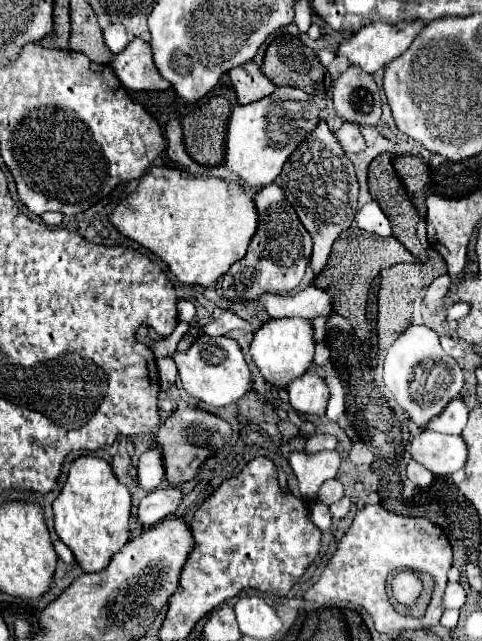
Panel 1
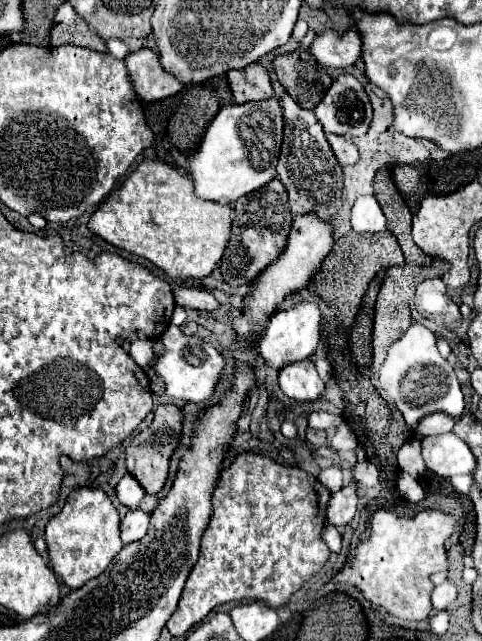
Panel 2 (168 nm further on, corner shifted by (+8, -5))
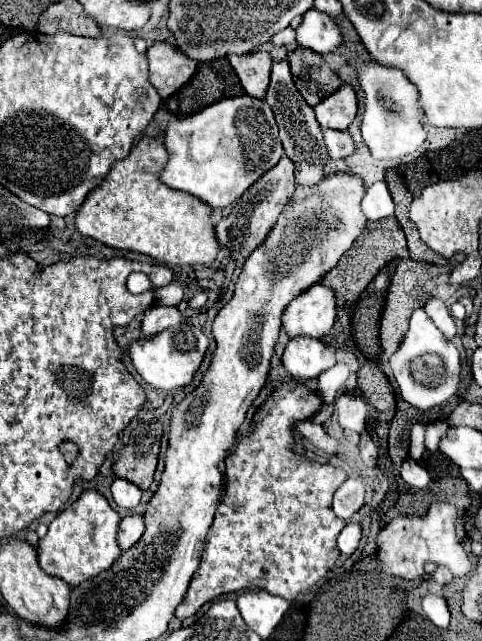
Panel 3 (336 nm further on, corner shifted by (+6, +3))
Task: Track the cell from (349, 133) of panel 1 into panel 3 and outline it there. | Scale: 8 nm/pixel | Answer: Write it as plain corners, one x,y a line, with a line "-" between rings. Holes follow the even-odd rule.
323,130
323,136
325,136
325,144
327,144
327,150
329,150
329,156
333,160
343,160
343,158
353,154
355,144
353,144
353,138
349,136
349,132

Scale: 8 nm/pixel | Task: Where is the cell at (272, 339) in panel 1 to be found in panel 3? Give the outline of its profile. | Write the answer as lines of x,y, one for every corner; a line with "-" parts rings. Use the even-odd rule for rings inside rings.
315,284
289,302
281,320
289,338
321,338
335,322
335,294
327,286

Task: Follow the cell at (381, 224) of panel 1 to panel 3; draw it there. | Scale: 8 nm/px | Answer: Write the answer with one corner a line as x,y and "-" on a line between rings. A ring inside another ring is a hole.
375,182
373,186
367,188
361,200
361,210
369,220
381,220
393,216
393,200
385,182

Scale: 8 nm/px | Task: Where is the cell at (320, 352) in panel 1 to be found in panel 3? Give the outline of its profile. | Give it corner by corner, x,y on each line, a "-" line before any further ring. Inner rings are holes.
335,364
317,378
317,386
319,386
317,394
321,396
323,404
331,404
335,400
337,392
345,386
347,378
349,378
349,368
345,364

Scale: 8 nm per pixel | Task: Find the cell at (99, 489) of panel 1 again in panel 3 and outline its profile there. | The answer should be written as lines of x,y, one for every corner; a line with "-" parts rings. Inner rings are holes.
83,490
81,496
49,524
49,532
39,540
39,566
69,586
79,586
83,580
107,570
119,556
117,526
121,516
109,506
107,498
97,490

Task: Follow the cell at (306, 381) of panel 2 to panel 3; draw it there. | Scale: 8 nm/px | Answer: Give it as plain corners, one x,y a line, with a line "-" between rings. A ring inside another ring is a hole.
299,336
289,340
281,362
289,376
297,382
307,382
333,366
335,354
321,340

